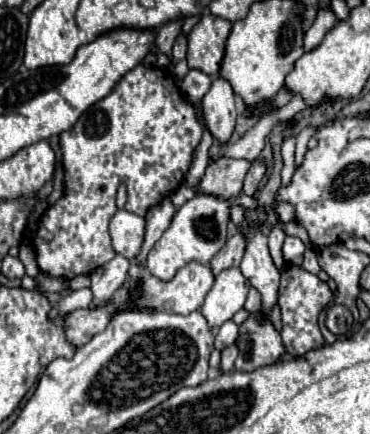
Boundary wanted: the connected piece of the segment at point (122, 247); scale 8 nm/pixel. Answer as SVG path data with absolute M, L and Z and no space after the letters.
M118 209L118 213L110 221L110 237L116 253L122 253L126 259L134 259L140 253L144 243L146 221L140 215L134 215L126 209Z

